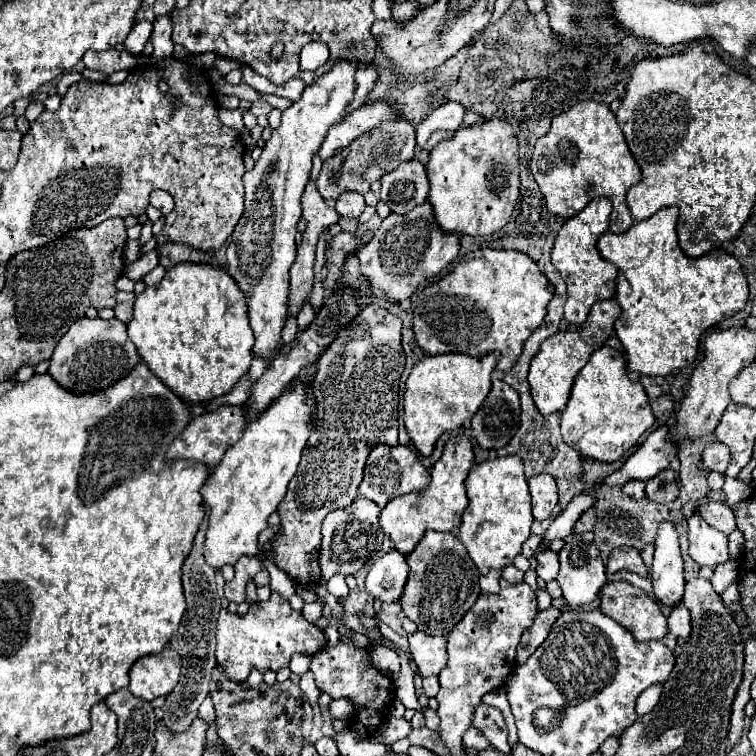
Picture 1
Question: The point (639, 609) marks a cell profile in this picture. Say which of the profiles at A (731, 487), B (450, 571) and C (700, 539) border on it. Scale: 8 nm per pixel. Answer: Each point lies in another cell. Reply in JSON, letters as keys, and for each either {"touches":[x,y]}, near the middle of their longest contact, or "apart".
{"A":"apart","B":"apart","C":"apart"}

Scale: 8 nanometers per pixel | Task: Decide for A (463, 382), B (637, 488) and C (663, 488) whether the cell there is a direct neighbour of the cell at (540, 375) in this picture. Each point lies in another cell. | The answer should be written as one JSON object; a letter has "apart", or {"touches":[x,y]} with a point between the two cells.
{"A":"apart","B":"apart","C":"apart"}

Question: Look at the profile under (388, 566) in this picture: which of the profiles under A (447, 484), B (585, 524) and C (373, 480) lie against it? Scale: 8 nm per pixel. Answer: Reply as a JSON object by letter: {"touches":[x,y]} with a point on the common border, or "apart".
{"A":{"touches":[399,551]},"B":"apart","C":"apart"}

